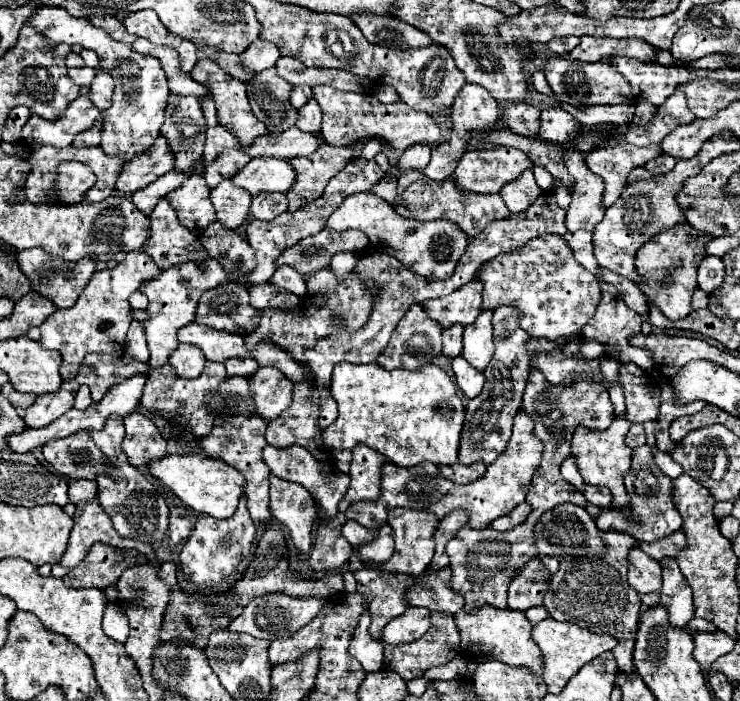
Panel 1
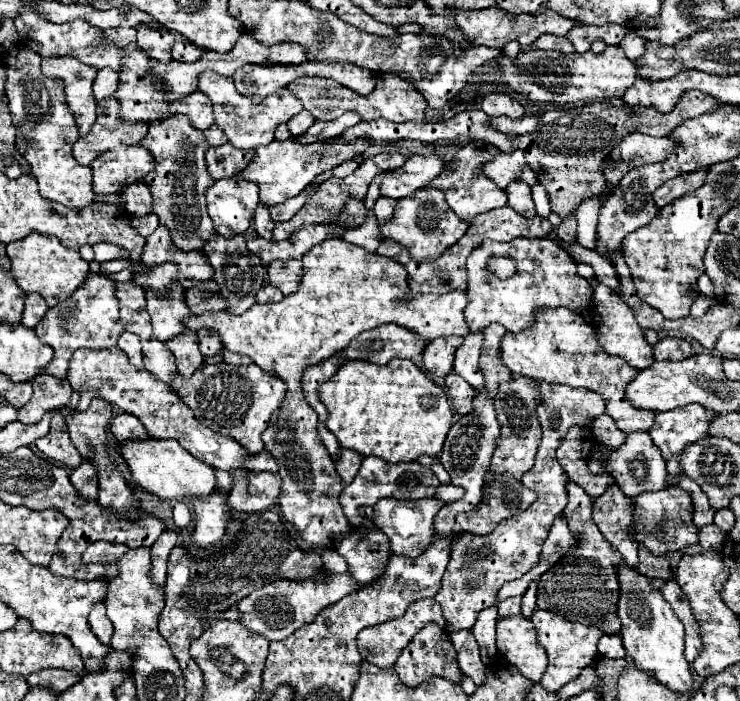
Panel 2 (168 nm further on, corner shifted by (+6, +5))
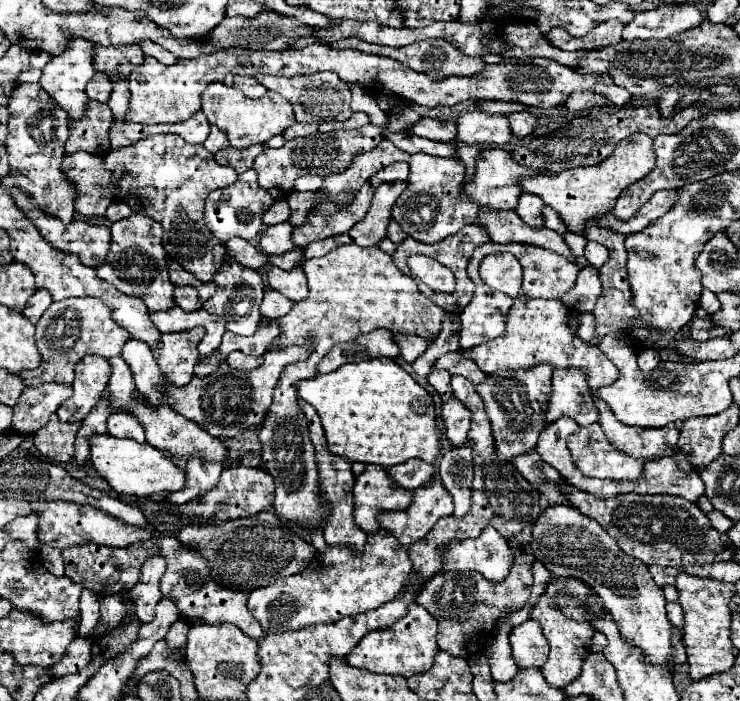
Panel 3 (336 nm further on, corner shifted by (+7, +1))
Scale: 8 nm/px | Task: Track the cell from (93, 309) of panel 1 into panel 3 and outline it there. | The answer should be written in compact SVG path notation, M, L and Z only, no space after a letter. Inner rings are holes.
M86 296L52 302L36 324L36 346L44 362L40 368L20 374L20 378L24 380L26 386L40 386L46 382L70 386L74 380L74 366L86 354L98 354L104 358L120 356L122 346L126 344L128 338L130 334L126 334L126 330L112 320L110 308L100 298Z

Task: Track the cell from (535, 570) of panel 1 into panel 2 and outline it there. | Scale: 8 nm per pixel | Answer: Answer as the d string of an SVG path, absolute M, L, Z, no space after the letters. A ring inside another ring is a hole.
M515 596L515 598L507 598L499 604L499 618L509 618L509 616L517 616L521 612L521 596Z

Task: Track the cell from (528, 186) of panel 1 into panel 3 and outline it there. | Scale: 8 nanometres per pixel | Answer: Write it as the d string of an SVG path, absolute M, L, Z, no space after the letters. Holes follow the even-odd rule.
M522 192L518 198L516 214L522 218L524 224L540 228L542 226L542 206L544 206L544 202L538 196Z

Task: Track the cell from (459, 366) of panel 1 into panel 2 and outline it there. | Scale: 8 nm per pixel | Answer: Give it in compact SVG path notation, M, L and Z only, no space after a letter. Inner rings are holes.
M451 372L445 378L445 388L447 388L447 398L451 400L451 406L455 408L455 412L461 418L471 414L471 402L475 398L475 390L471 386L467 386L467 382L461 376L457 376L455 372Z

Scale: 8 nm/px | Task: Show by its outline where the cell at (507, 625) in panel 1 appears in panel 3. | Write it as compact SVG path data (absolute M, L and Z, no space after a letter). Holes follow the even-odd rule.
M526 620L518 626L514 626L508 638L510 638L514 660L520 670L526 670L530 666L542 668L546 664L548 642L546 642L538 622Z

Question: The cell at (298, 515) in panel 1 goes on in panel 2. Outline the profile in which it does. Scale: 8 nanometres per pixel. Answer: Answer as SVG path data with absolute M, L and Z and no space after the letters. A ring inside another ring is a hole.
M231 472L233 482L227 492L227 504L241 512L261 512L277 504L281 478L277 472Z

